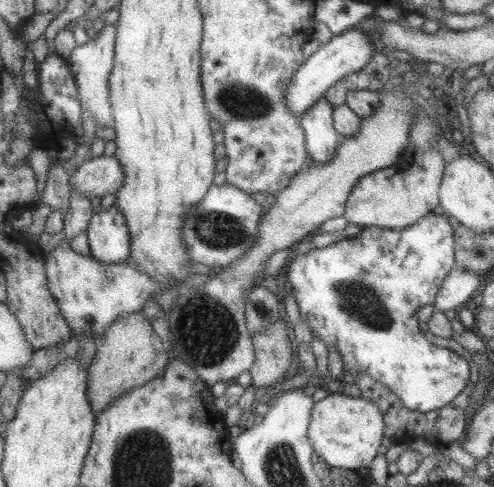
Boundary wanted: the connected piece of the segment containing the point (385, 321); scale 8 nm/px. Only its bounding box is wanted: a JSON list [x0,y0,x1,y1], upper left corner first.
[284,212,470,413]

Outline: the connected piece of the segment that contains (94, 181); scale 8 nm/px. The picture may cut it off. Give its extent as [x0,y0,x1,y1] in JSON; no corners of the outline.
[69,155,123,199]

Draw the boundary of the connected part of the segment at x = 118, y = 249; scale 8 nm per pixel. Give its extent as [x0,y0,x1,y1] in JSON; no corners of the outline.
[86,205,130,264]

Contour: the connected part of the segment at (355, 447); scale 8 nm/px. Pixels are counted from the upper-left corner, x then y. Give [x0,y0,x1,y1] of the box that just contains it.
[307,394,384,470]

